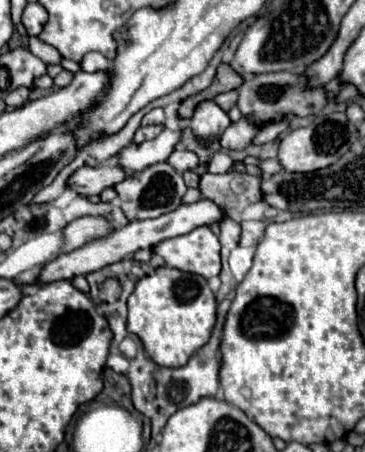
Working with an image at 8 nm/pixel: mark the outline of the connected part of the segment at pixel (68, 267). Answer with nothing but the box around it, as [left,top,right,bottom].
[41,198,227,282]

